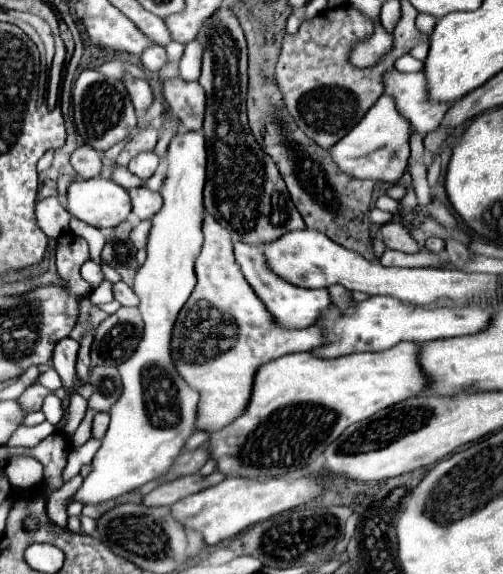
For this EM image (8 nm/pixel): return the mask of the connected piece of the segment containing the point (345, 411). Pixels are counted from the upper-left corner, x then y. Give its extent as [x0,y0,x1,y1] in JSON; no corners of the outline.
[205,342,427,478]

